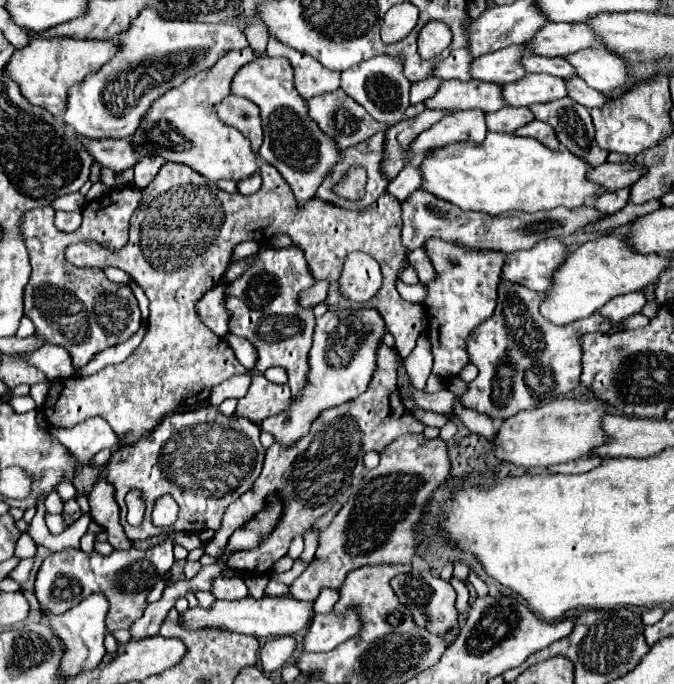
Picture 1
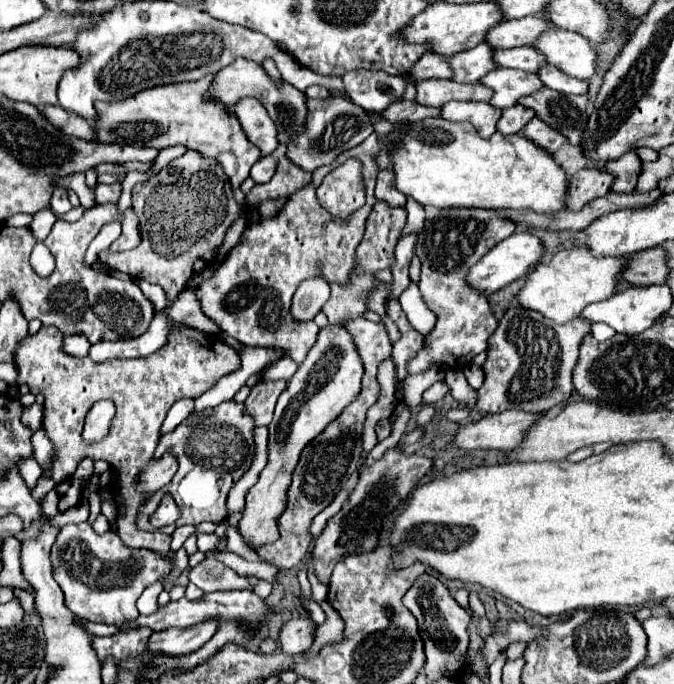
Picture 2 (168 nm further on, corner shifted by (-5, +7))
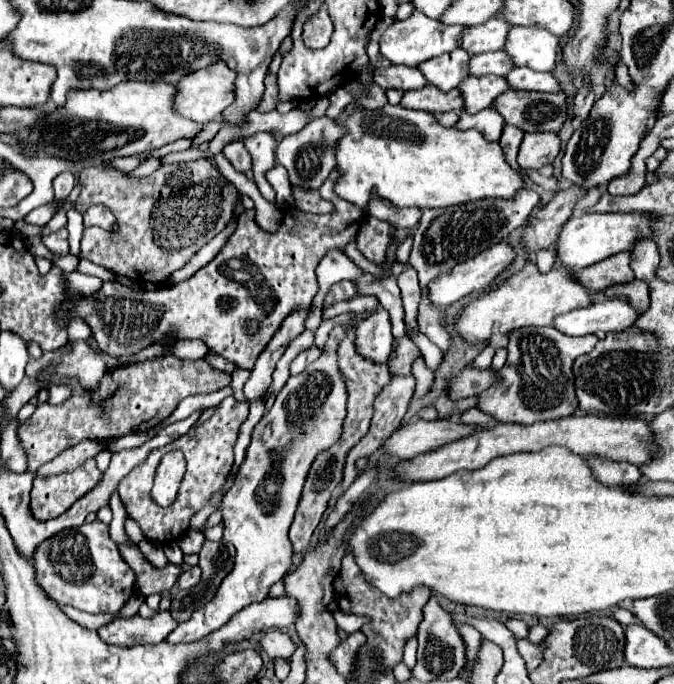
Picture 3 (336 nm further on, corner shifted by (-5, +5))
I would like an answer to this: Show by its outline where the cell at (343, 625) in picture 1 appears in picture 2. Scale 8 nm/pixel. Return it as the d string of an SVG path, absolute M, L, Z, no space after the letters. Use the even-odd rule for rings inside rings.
M297 617L283 625L279 643L285 653L305 653L313 645L317 623L311 617Z

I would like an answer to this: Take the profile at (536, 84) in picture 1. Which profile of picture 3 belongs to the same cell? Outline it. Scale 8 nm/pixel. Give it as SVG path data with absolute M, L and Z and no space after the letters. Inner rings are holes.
M485 75L485 77L467 77L461 81L461 97L465 99L465 111L477 113L493 105L495 97L509 89L505 77Z

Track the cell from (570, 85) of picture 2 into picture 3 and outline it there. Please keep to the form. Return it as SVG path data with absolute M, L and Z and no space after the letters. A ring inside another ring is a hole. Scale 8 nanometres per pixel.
M515 67L505 75L509 89L523 89L523 91L559 91L559 85L551 73L539 73L529 67Z

